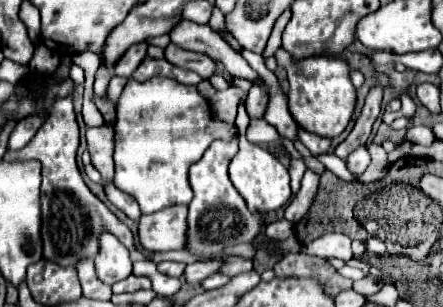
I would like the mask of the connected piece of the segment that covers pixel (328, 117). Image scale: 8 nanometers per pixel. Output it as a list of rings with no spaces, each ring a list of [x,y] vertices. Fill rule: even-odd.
[[[277,49],[274,57],[278,66],[287,72],[289,110],[295,122],[307,132],[315,132],[319,136],[327,136],[327,138],[339,136],[347,128],[357,100],[355,86],[351,84],[351,78],[349,78],[349,72],[351,72],[349,62],[345,58],[327,58],[327,56],[295,62],[285,49]]]

